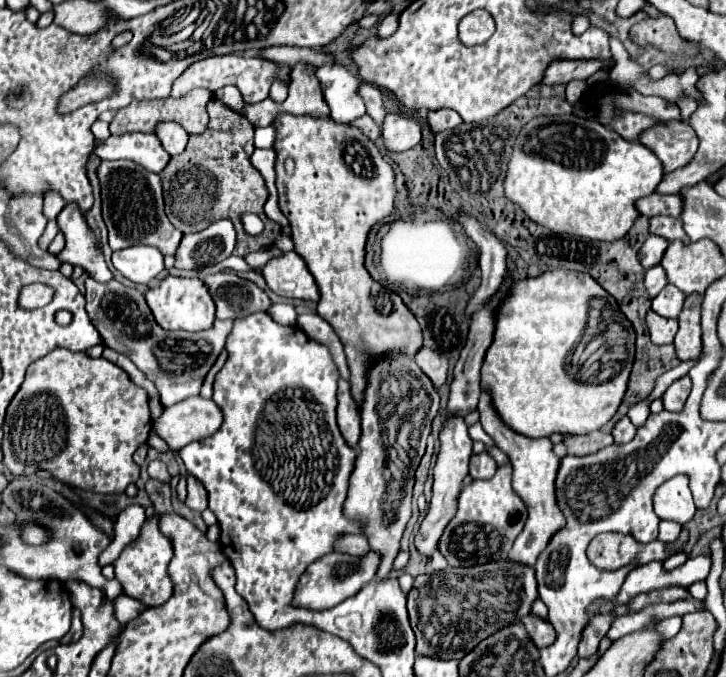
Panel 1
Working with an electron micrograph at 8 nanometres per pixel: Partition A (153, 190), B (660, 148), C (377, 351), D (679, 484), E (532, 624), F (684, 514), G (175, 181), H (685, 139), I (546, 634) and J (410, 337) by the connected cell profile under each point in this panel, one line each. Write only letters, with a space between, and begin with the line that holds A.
A
B H
C J
D F
E I
G

